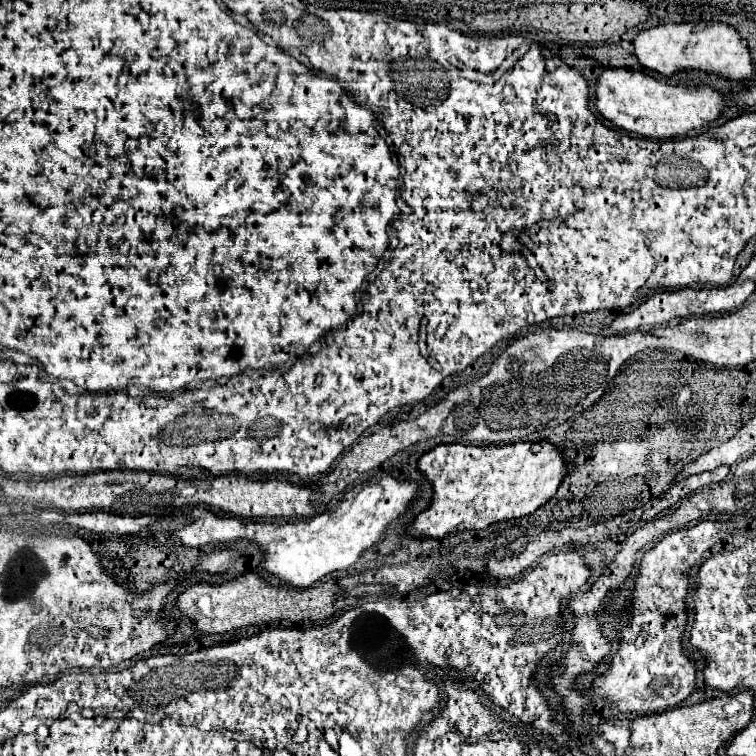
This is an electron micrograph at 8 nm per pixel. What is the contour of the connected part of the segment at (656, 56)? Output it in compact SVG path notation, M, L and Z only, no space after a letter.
M686 22L686 24L662 24L642 30L634 38L634 56L638 62L670 76L680 70L706 70L716 72L730 80L744 80L752 74L752 58L748 48L742 44L738 32L722 22Z

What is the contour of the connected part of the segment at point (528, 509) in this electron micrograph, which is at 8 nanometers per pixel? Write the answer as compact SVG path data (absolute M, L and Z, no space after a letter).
M520 442L508 446L462 446L462 444L440 444L426 452L418 460L418 472L428 480L432 488L432 502L424 508L408 526L406 534L414 540L444 538L460 530L482 530L490 524L520 518L532 514L536 508L546 504L566 474L566 462L560 452L548 442Z

